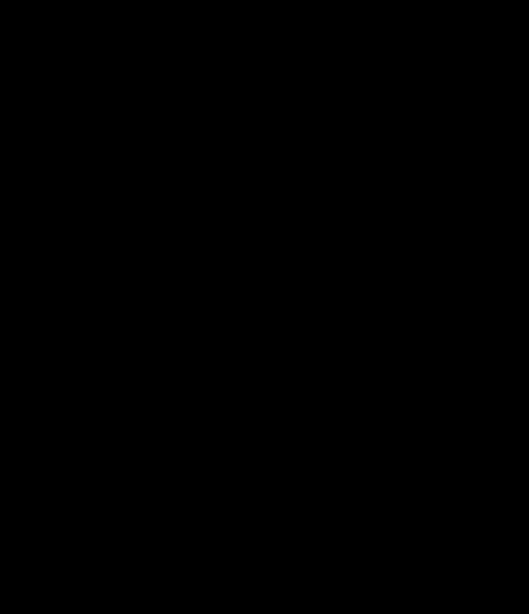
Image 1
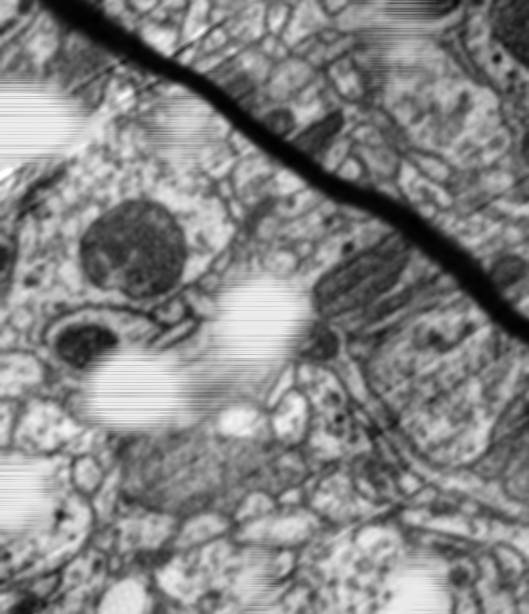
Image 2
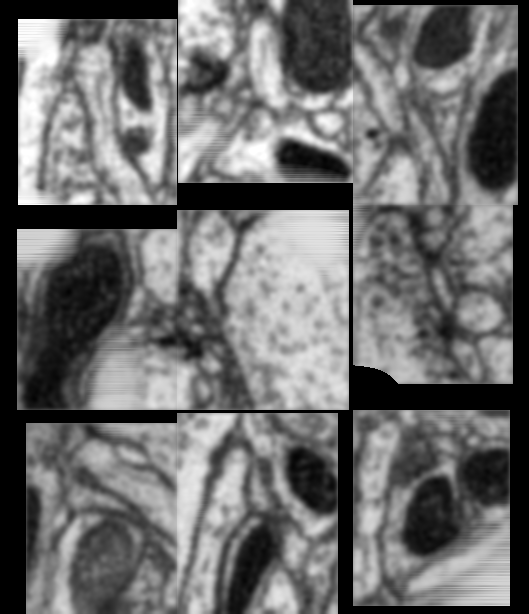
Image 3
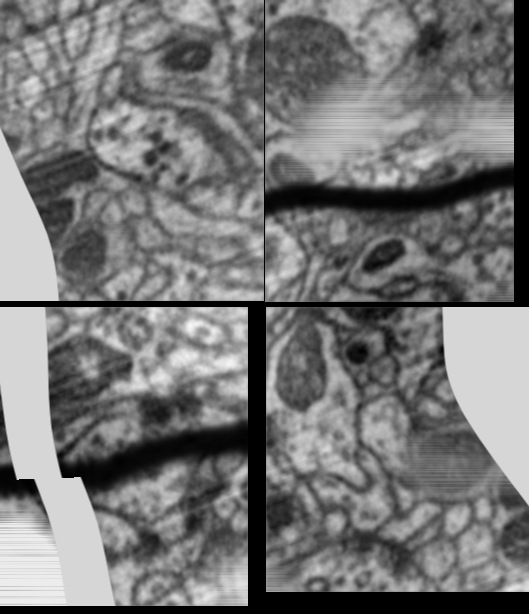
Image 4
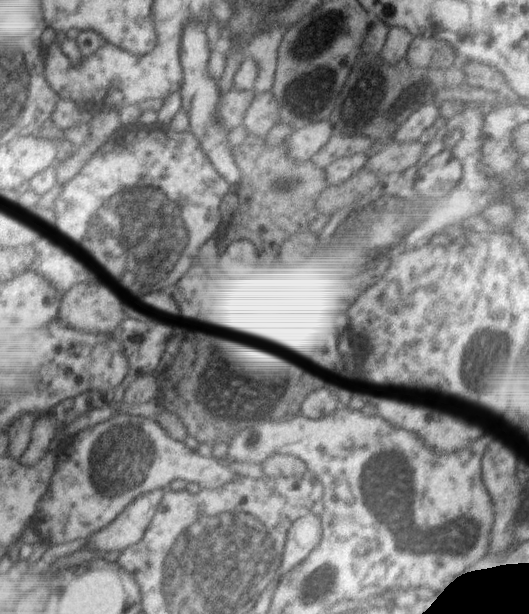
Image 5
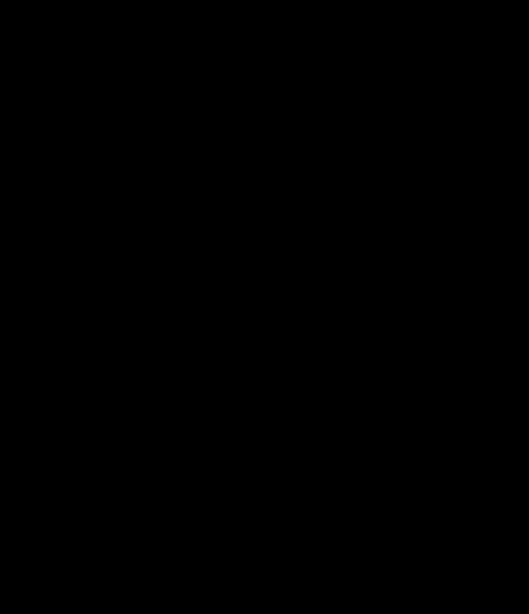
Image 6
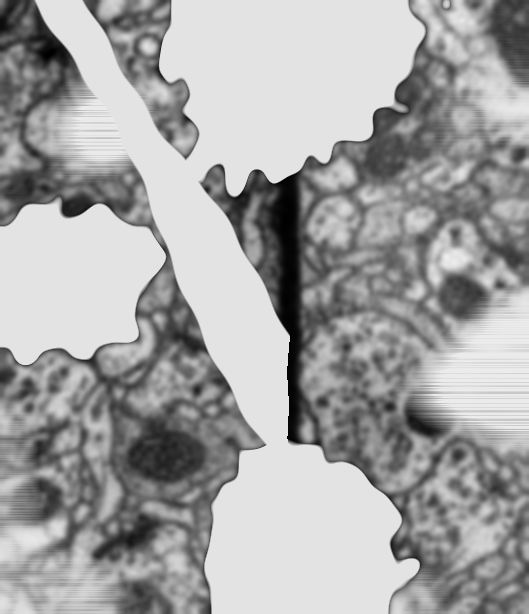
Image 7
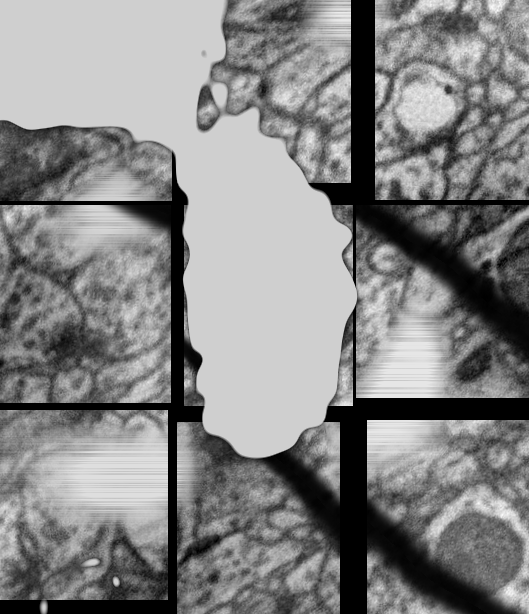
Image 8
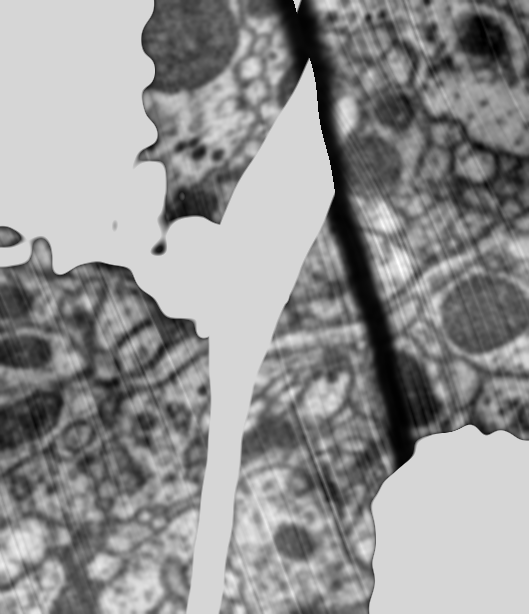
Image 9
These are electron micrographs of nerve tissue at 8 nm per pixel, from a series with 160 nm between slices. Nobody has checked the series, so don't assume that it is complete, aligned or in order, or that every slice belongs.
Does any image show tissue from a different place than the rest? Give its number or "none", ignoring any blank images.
3

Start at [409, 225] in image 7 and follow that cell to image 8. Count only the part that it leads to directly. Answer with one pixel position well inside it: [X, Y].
[456, 468]

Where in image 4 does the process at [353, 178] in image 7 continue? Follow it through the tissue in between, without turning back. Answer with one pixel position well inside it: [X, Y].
[520, 586]

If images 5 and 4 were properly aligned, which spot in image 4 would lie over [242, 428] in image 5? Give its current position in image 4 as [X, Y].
[374, 247]

